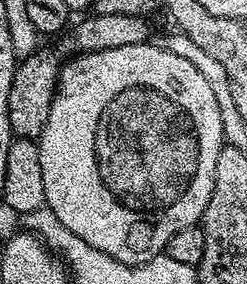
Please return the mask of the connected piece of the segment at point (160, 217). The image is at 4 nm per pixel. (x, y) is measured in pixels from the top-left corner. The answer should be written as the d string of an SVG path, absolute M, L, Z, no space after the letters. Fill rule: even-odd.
M152 41L140 44L125 45L118 49L102 49L101 52L77 54L65 62L60 69L56 95L50 105L50 115L46 118L38 142L42 157L42 182L46 185L44 202L70 229L70 233L86 241L94 249L106 253L106 257L114 257L114 261L122 261L126 265L138 265L150 261L165 250L170 237L186 229L197 226L203 220L204 210L210 201L210 193L214 193L214 177L218 165L218 153L226 145L224 139L225 112L218 109L218 101L214 101L214 91L210 89L210 81L190 65L190 61L178 57L178 53L170 53L167 46L155 47Z

